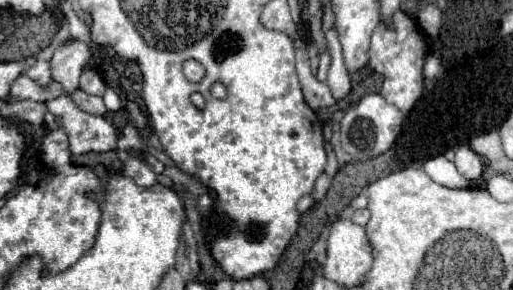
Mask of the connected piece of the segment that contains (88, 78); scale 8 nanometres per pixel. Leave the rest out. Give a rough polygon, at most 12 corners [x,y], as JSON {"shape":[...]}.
{"shape":[[85,69],[81,73],[79,89],[89,95],[103,95],[99,69]]}

